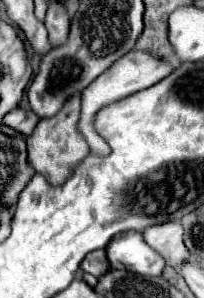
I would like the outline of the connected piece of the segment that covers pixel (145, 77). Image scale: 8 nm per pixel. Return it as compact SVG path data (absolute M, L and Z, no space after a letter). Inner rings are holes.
M132 50L126 56L122 56L116 64L112 64L112 68L108 68L104 74L100 74L88 88L82 90L82 110L80 110L80 122L78 122L78 132L84 136L84 140L90 146L90 152L96 156L108 156L110 148L106 144L104 138L98 136L96 128L94 128L94 120L96 114L100 112L100 108L118 102L122 98L126 98L128 94L140 92L144 88L150 88L152 84L160 82L162 78L166 78L172 72L172 66L164 60L158 60L156 56L148 54L148 52L140 52L140 50Z

